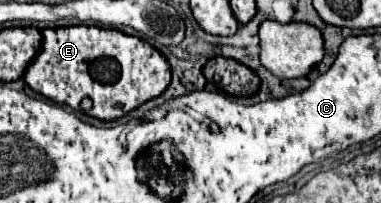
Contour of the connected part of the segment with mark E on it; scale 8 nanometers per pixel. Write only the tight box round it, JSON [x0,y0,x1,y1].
[23,26,171,120]

